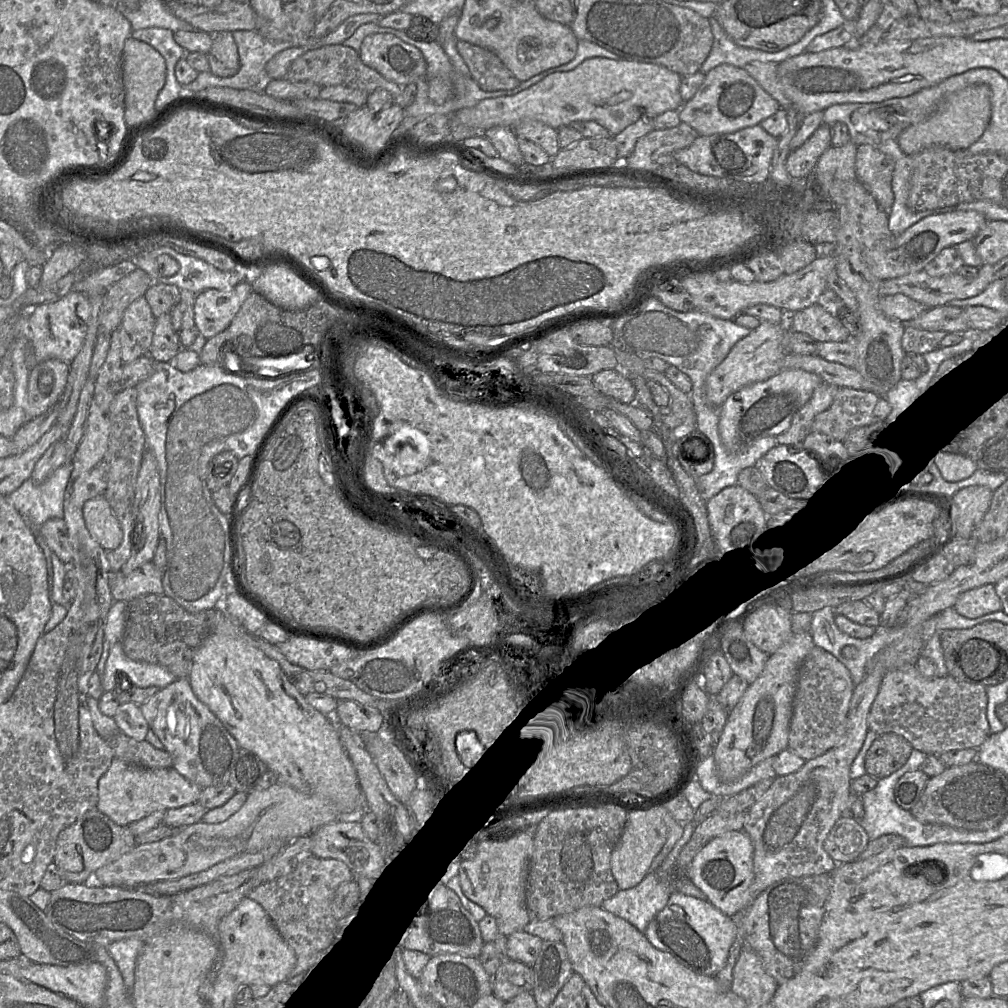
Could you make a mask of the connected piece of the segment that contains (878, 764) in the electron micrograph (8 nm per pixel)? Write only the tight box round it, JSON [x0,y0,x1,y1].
[866,733,913,779]

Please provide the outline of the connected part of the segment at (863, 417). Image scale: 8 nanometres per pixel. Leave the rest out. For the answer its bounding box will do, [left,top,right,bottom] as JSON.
[811,387,879,441]

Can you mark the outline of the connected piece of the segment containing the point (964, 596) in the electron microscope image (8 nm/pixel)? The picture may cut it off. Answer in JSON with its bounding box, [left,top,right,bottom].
[953,584,1001,619]

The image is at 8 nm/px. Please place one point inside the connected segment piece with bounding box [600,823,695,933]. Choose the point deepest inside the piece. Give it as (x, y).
(639, 905)

